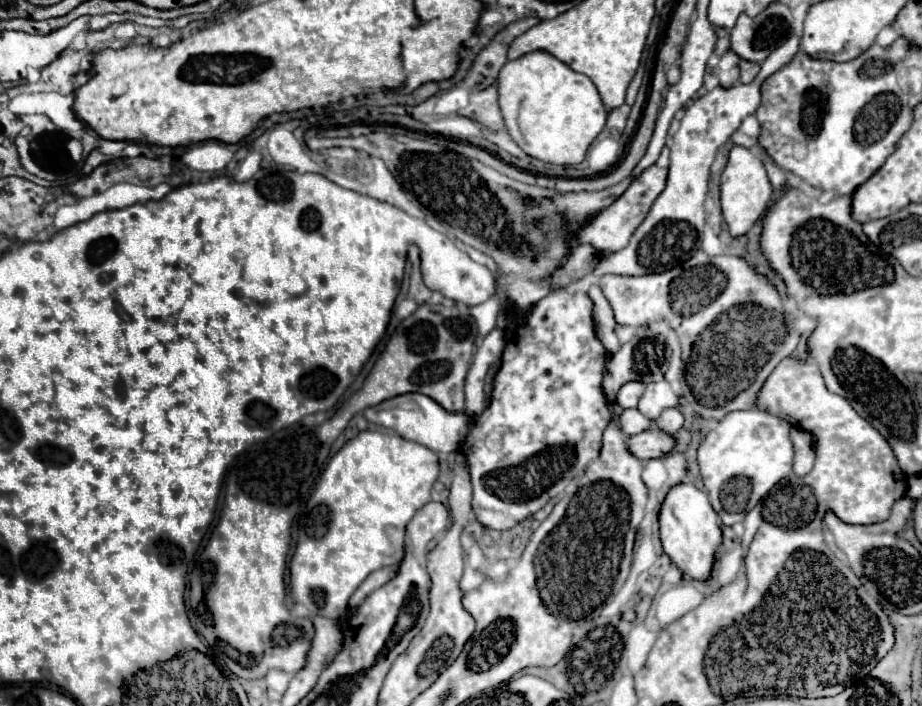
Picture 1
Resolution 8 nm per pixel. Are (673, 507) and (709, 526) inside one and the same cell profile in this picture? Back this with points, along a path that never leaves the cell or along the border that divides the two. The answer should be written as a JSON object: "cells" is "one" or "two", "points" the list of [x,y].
{"cells":"one","points":[[691,513]]}

